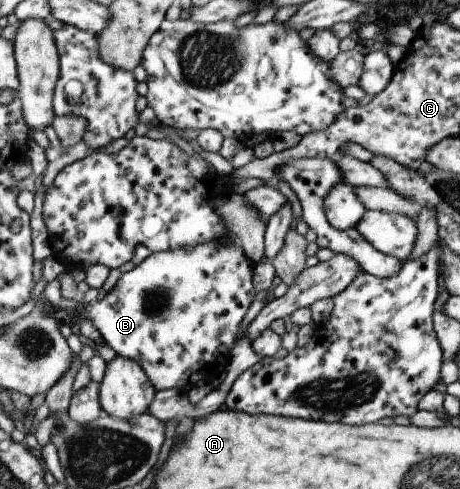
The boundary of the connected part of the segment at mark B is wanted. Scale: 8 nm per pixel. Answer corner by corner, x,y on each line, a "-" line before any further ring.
228,236
224,240
211,240
201,242
194,246
185,246
164,252
152,252
148,257
142,260
131,271
124,272
117,279
114,287
107,293
101,293
96,302
90,302
82,305
80,310
75,310
75,316
80,319
88,319
92,325
99,331
100,337
107,346
111,347
116,355
132,359
140,364
141,369
152,382
153,389
157,392
174,389
187,395
188,391
199,382
208,382
211,378
217,377
219,373
225,375
224,367
229,362
230,351
236,342
236,335
240,328
242,317
245,315
255,290
251,284
251,275
253,275
253,262
245,255
239,244
233,237

